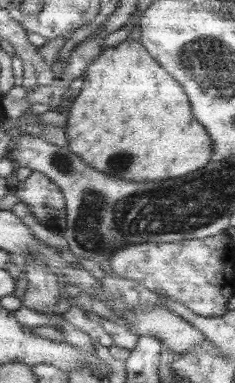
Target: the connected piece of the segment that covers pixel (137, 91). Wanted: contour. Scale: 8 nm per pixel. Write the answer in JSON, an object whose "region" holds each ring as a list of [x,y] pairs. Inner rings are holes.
{"region":[[[122,41],[119,45],[106,49],[102,55],[98,55],[85,70],[83,77],[83,85],[74,97],[74,101],[69,109],[69,115],[65,131],[67,134],[67,149],[73,152],[78,158],[82,159],[84,164],[92,166],[92,169],[98,172],[110,174],[110,177],[118,176],[118,179],[124,180],[138,180],[138,182],[154,182],[154,180],[166,180],[166,178],[180,178],[186,176],[196,170],[206,166],[210,162],[213,155],[213,142],[208,134],[208,131],[192,116],[192,109],[190,108],[190,101],[184,94],[184,89],[164,68],[160,68],[149,52],[136,41]]]}

